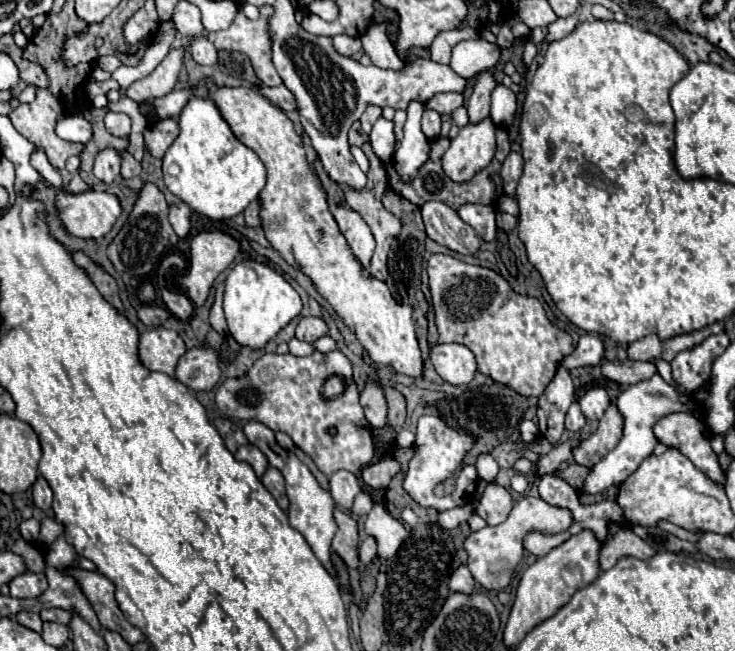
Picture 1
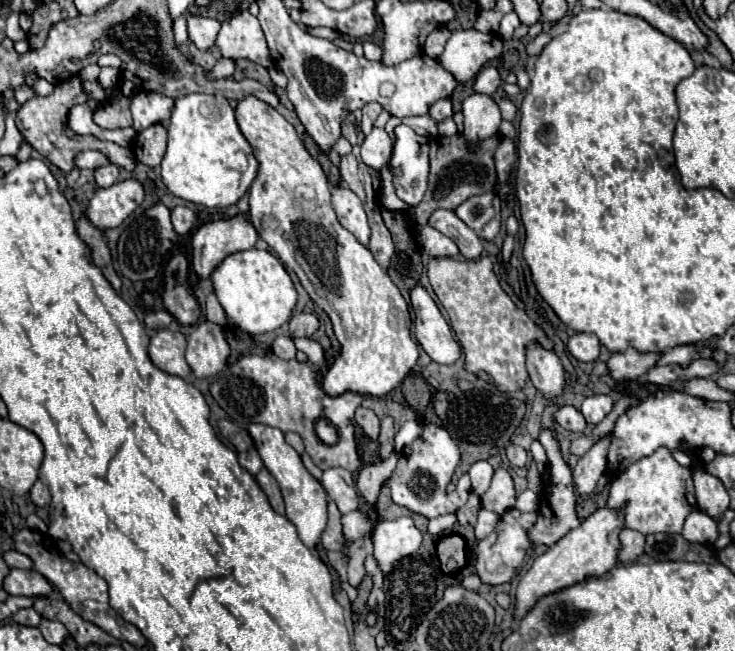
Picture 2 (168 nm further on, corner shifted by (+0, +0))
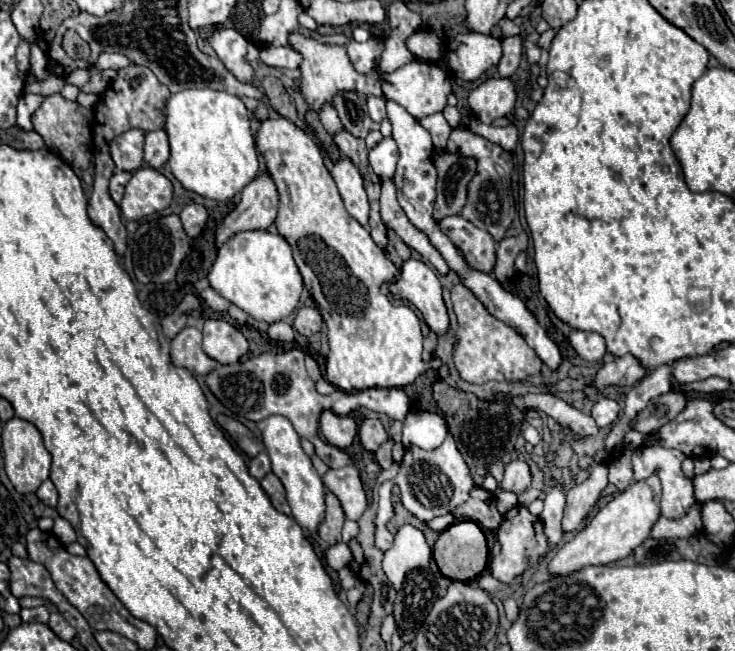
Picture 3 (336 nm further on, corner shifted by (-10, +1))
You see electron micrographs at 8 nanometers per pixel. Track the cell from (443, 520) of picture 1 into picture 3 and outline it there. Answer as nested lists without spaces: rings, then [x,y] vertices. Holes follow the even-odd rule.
[[[446,514],[446,516],[438,516],[438,518],[434,518],[432,522],[428,522],[428,528],[436,530],[436,532],[442,532],[442,530],[446,530],[450,524],[454,524],[454,516],[452,516],[452,514]]]

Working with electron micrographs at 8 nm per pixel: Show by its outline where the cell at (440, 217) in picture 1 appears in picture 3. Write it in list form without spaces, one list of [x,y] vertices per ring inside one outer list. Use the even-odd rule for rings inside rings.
[[[446,216],[444,220],[440,220],[440,230],[454,242],[454,246],[462,252],[462,256],[472,268],[486,274],[494,270],[496,248],[488,232],[476,228],[462,216]]]

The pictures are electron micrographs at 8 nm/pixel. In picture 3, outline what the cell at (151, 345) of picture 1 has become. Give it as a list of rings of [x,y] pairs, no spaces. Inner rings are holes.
[[[184,328],[170,344],[172,362],[176,366],[186,366],[192,374],[208,374],[218,362],[208,358],[202,350],[202,332],[198,328]]]

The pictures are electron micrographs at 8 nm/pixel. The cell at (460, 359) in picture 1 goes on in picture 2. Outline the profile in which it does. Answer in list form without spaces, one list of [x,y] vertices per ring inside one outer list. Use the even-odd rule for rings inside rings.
[[[416,285],[410,293],[412,309],[416,315],[414,321],[414,335],[422,349],[430,355],[432,361],[440,365],[452,365],[460,359],[462,349],[458,341],[452,337],[448,323],[444,321],[442,313],[438,311],[432,297],[426,293],[422,285]]]

